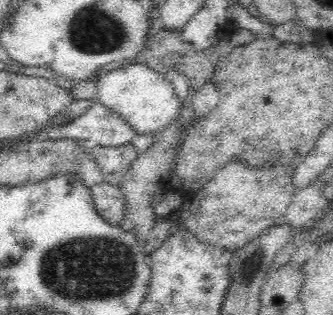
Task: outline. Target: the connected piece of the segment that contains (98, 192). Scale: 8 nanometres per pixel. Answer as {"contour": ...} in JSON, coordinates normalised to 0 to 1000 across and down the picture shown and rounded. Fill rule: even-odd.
{"contour":[[[306,578],[267,600],[282,660],[300,689],[339,714],[369,705],[372,619],[360,590]]]}

